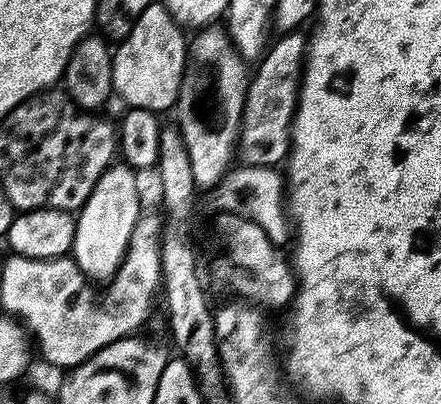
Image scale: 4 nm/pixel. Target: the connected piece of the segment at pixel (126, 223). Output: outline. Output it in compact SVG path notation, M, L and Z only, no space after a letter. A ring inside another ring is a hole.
M126 164L109 166L94 186L89 200L76 215L71 257L84 277L90 281L110 281L123 262L133 228L143 213L137 178L138 173Z

